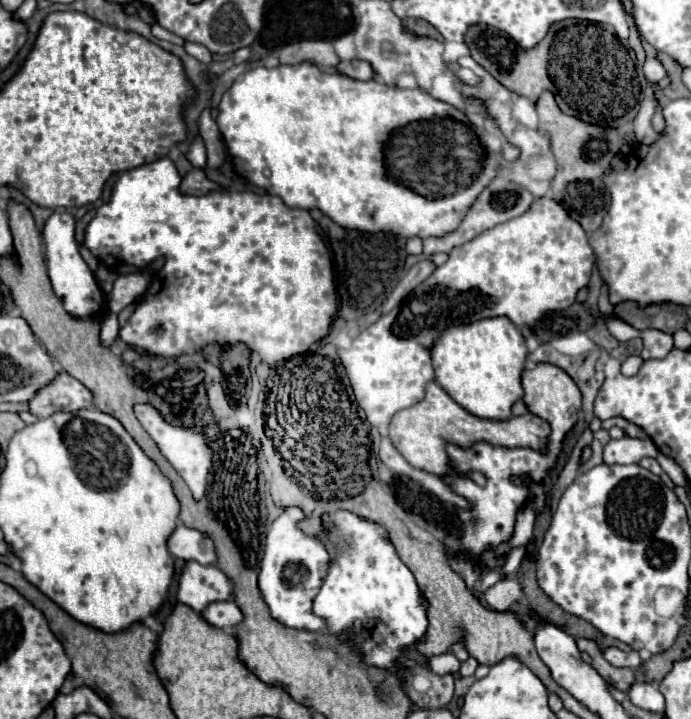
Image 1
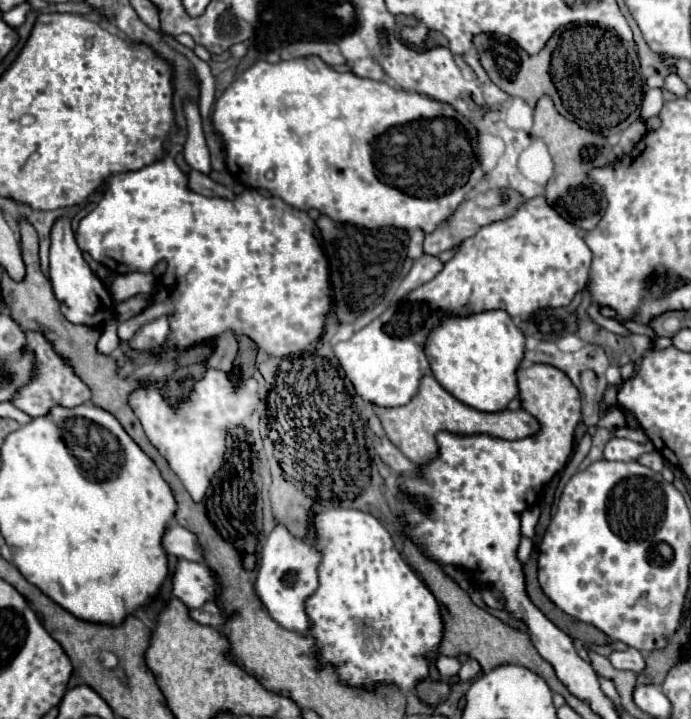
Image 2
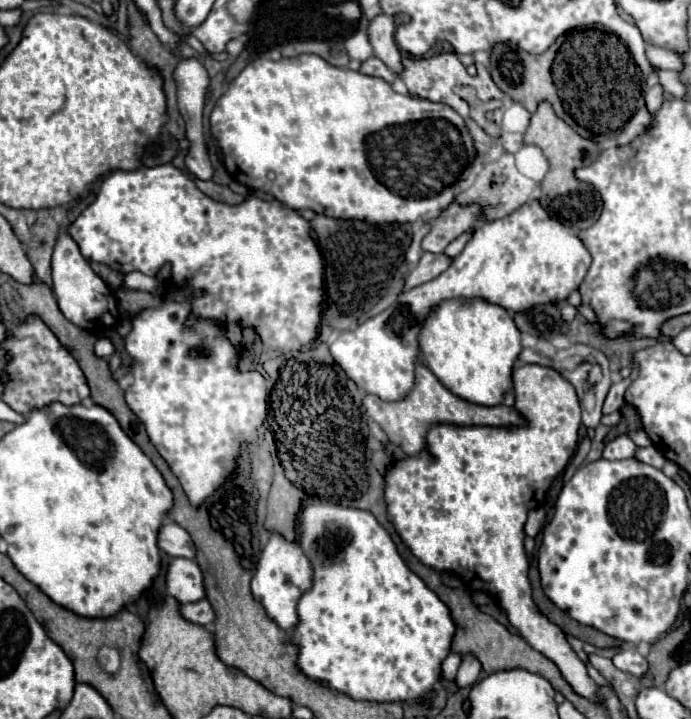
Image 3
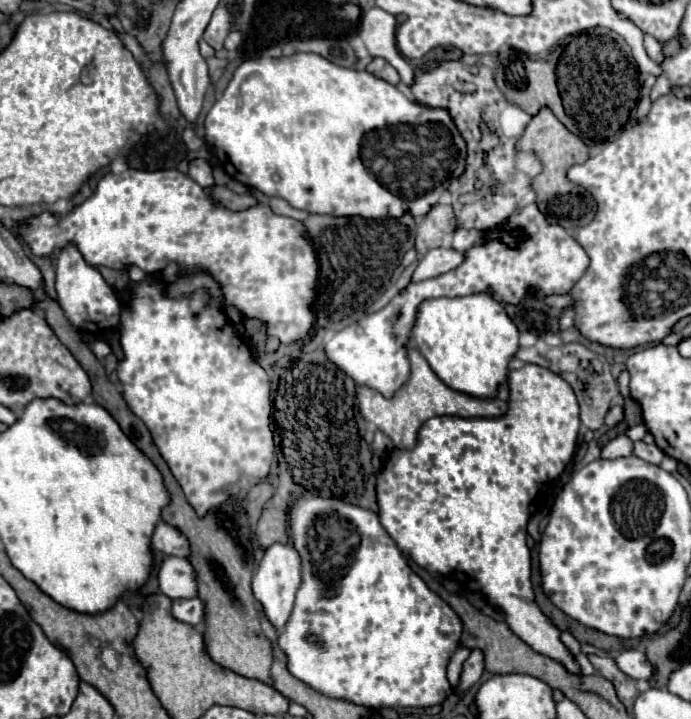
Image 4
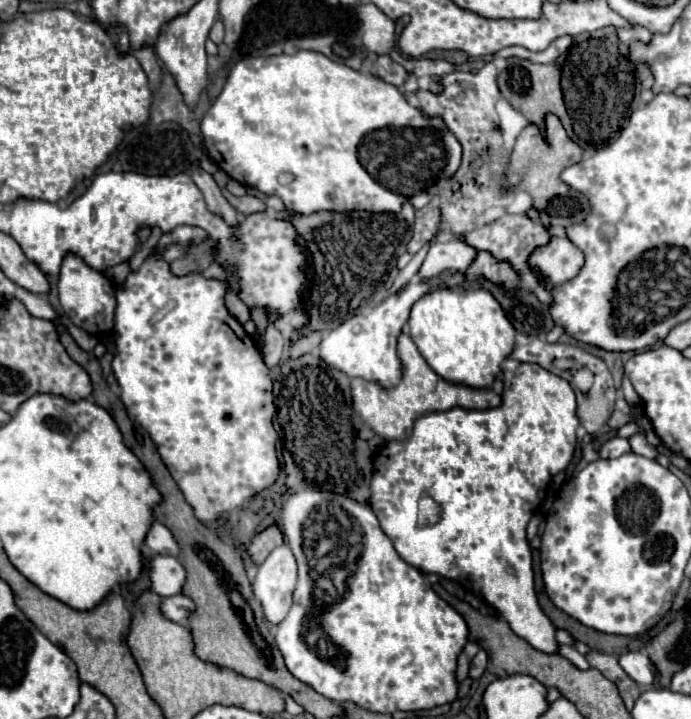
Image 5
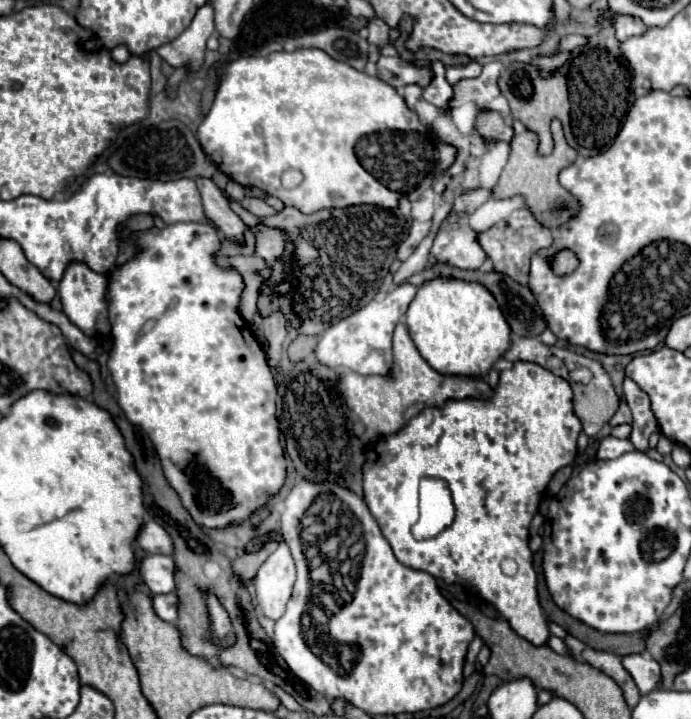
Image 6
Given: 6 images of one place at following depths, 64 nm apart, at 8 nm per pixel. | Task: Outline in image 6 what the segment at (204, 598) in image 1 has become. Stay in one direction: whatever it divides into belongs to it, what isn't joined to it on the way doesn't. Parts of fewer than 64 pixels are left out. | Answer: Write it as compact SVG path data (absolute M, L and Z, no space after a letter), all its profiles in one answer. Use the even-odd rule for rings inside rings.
M146 554L140 560L140 578L152 594L174 592L174 560L162 554Z

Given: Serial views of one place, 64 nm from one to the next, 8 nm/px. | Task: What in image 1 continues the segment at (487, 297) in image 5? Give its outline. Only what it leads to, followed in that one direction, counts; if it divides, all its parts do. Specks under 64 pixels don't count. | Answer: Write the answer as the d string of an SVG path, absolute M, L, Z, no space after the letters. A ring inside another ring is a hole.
M506 316L446 328L430 348L436 382L462 408L488 420L506 420L512 414L512 404L522 398L520 374L524 370L526 354L524 336Z

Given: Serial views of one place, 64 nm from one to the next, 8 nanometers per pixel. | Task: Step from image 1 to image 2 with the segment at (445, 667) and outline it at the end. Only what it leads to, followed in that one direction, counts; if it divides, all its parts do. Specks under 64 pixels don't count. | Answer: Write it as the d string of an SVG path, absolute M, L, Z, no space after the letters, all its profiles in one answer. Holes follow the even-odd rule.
M440 656L436 660L436 668L442 674L442 678L452 678L460 670L460 660L458 658L452 658L452 656Z

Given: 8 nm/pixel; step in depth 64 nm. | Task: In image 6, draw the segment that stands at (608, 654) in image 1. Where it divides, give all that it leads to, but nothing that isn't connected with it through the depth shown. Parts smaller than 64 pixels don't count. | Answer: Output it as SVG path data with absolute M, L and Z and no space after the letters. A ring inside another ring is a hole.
M630 654L622 658L624 668L634 678L640 694L652 692L660 682L660 666L650 654Z

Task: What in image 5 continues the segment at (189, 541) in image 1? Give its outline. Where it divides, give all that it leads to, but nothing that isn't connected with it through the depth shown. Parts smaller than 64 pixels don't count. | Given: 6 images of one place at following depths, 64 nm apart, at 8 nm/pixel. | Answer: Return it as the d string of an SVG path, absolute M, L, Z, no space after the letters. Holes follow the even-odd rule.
M158 520L152 522L152 526L150 526L150 530L144 538L144 546L148 546L156 554L168 554L168 556L178 556L180 554L178 542L174 540L172 532L164 524L160 524Z

